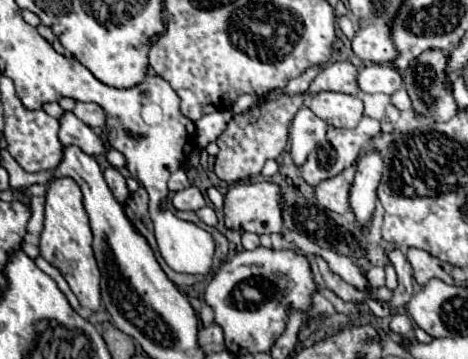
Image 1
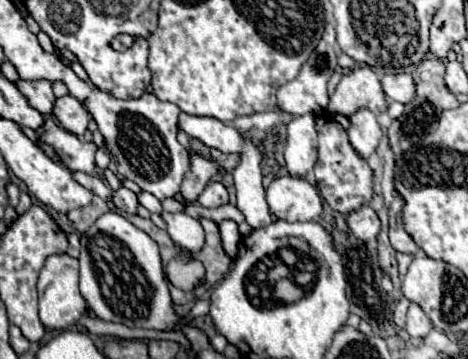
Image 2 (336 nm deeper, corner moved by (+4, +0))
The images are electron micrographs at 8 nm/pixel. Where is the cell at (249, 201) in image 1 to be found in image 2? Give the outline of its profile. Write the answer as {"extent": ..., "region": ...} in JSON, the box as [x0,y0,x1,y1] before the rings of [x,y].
{"extent":[266,177,322,221],"region":[[[278,177],[266,189],[270,213],[284,221],[314,221],[322,213],[322,201],[314,185],[302,177]]]}

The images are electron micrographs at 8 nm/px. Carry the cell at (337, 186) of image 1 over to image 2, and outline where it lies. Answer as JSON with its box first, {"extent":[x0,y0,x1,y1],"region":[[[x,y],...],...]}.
{"extent":[346,203,380,241],"region":[[[364,203],[360,209],[348,213],[348,215],[346,215],[346,223],[348,223],[350,231],[352,231],[358,239],[362,239],[362,241],[372,241],[372,239],[376,239],[376,235],[378,235],[378,231],[380,231],[380,219],[378,219],[378,215],[376,215],[374,209],[368,207],[366,203]]]}

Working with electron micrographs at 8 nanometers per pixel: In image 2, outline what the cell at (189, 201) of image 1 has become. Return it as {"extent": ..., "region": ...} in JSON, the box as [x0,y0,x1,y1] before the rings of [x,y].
{"extent":[198,183,228,207],"region":[[[208,183],[204,187],[204,191],[198,195],[198,203],[202,207],[220,207],[224,203],[228,203],[228,191],[222,183]]]}

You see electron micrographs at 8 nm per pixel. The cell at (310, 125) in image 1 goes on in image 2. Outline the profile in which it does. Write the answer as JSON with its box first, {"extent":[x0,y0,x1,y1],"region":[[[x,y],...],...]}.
{"extent":[286,115,318,177],"region":[[[300,115],[294,117],[286,125],[286,167],[288,173],[294,177],[306,177],[318,157],[318,135],[314,129],[314,115]]]}

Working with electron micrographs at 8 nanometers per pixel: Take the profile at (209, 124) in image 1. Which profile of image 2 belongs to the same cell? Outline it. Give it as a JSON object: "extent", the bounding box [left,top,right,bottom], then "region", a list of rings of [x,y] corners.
{"extent":[178,113,272,229],"region":[[[180,113],[178,127],[186,131],[190,137],[202,141],[206,147],[214,147],[222,153],[236,153],[240,155],[240,163],[234,169],[234,185],[238,193],[238,209],[244,213],[248,225],[252,229],[260,229],[272,223],[270,211],[264,199],[264,187],[262,187],[262,161],[264,161],[264,141],[256,141],[250,133],[240,133],[232,125],[226,125],[214,117],[190,117],[188,113]]]}

